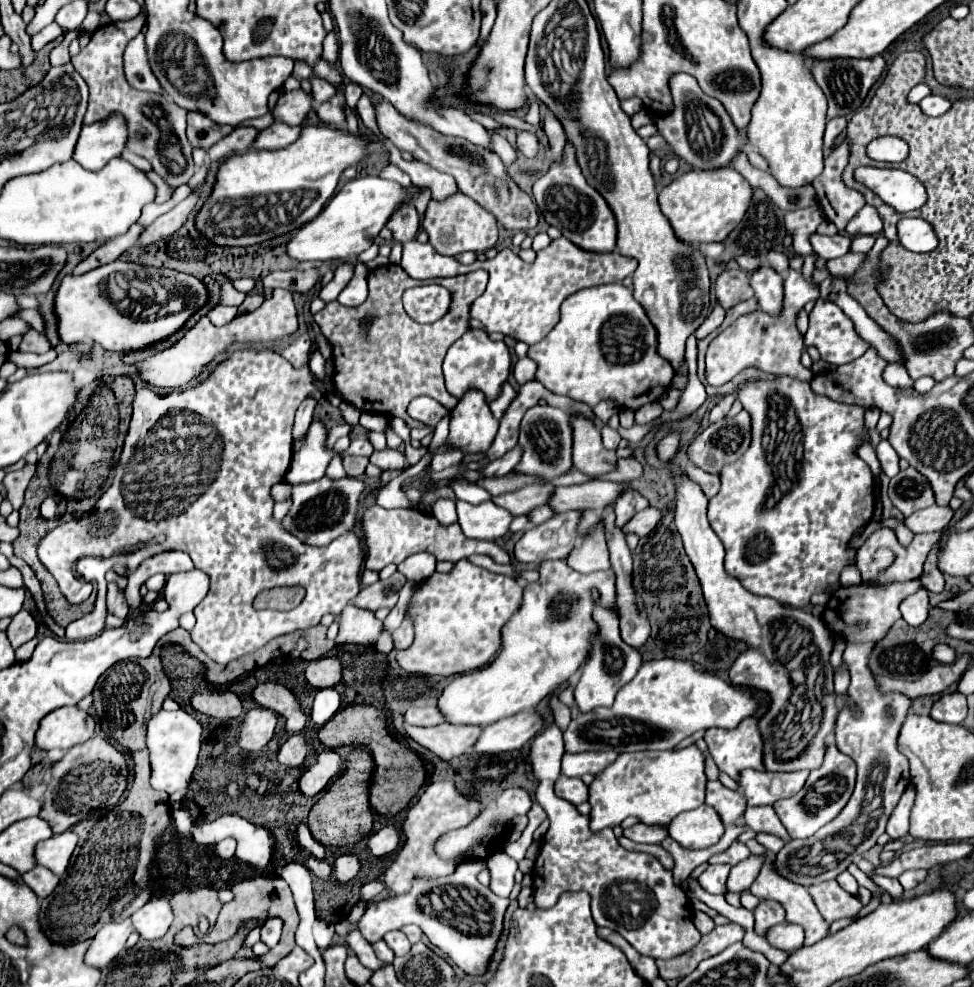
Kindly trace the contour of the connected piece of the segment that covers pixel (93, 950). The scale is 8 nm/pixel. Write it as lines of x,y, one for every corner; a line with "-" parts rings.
130,919
122,921
122,923
108,923
104,925
98,935
92,939
86,955
84,955
84,963
92,965
96,969
104,969
108,963
112,963
120,951
124,949
126,939
132,933
132,923

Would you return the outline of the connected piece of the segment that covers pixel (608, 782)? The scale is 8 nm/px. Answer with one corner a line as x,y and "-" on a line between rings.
696,745
668,751
634,751
620,753
594,781
588,785
590,803
590,827
600,831
604,827
616,827
626,817
638,817
648,825
670,825
670,821
688,809
696,809
704,803
706,773
704,757

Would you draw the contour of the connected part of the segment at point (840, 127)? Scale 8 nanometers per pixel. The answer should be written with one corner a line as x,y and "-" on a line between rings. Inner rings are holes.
844,117
830,119
828,125
826,125
826,133
824,133
824,147
826,147
826,149
832,149
836,137
838,137
844,129
846,129
846,119
844,119

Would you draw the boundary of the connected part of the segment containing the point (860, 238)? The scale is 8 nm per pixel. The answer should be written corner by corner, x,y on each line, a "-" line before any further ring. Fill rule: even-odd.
856,235
856,237
852,239
850,251
856,251
856,253
868,253
868,251
872,249
874,241
876,241
874,235

